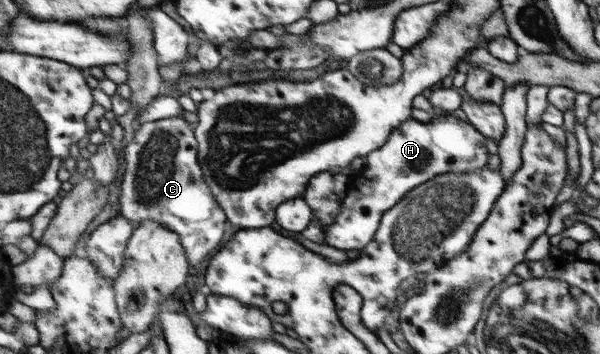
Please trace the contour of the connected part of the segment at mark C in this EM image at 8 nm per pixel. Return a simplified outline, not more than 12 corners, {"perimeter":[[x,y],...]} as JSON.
{"perimeter":[[181,116],[137,126],[120,215],[179,234],[191,266],[229,223]]}

